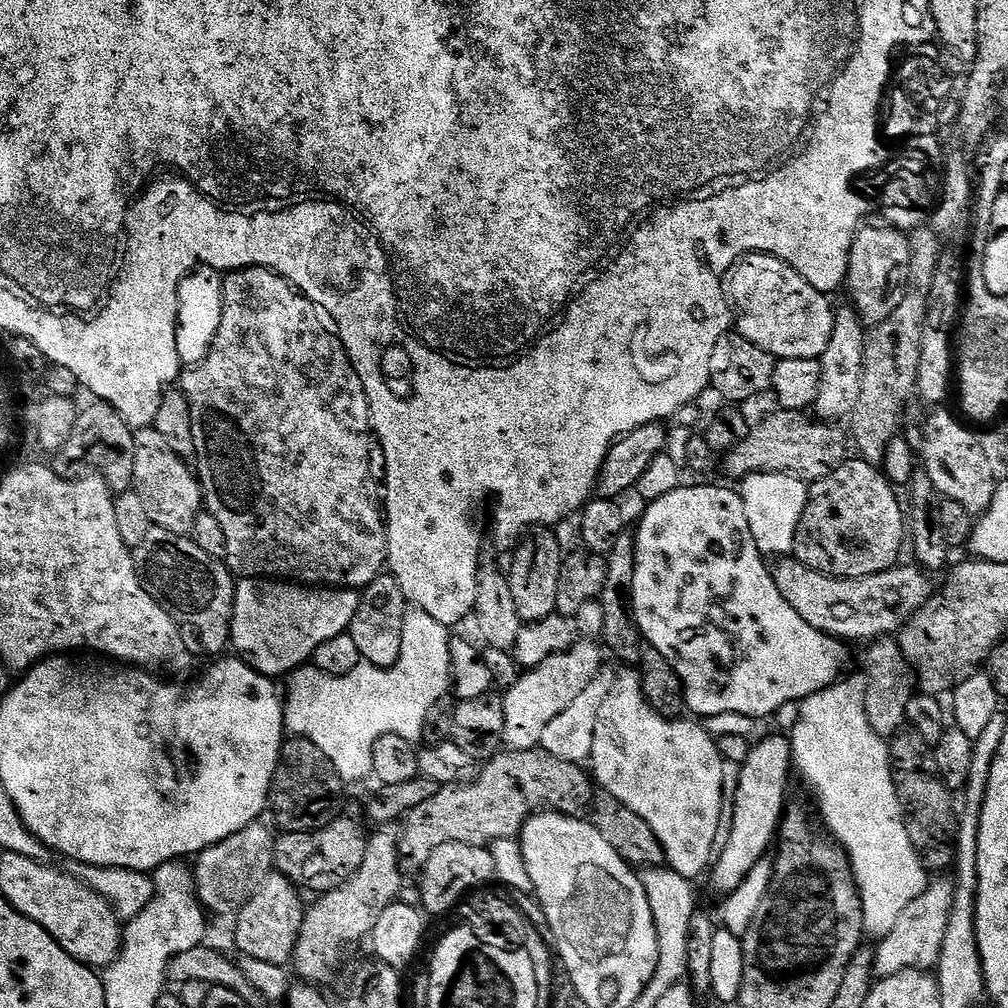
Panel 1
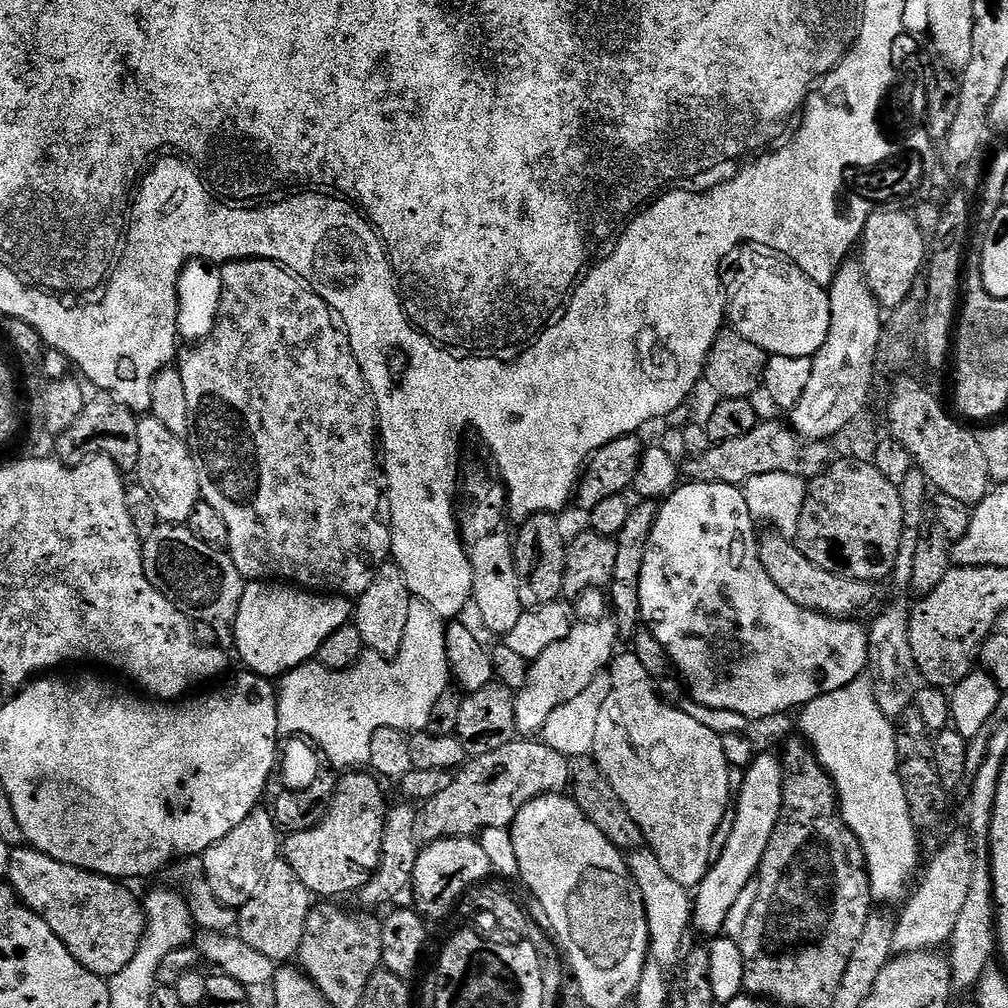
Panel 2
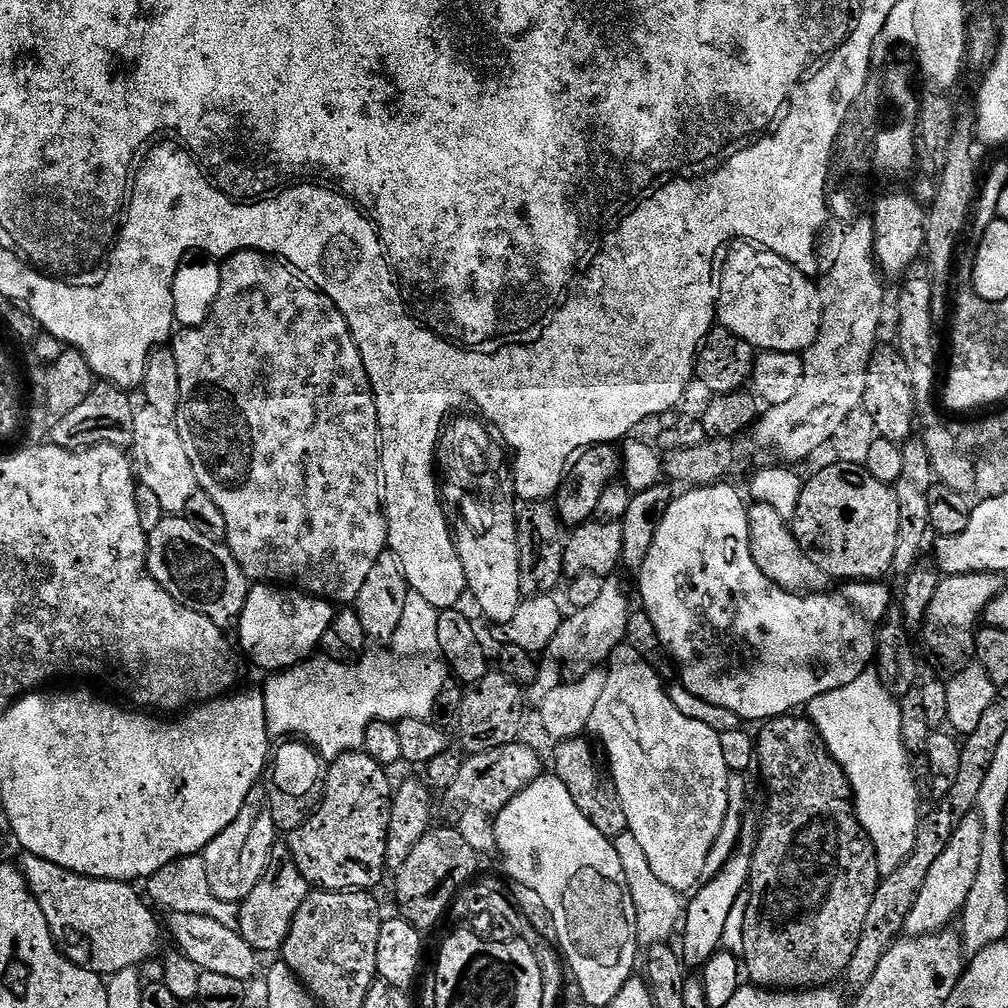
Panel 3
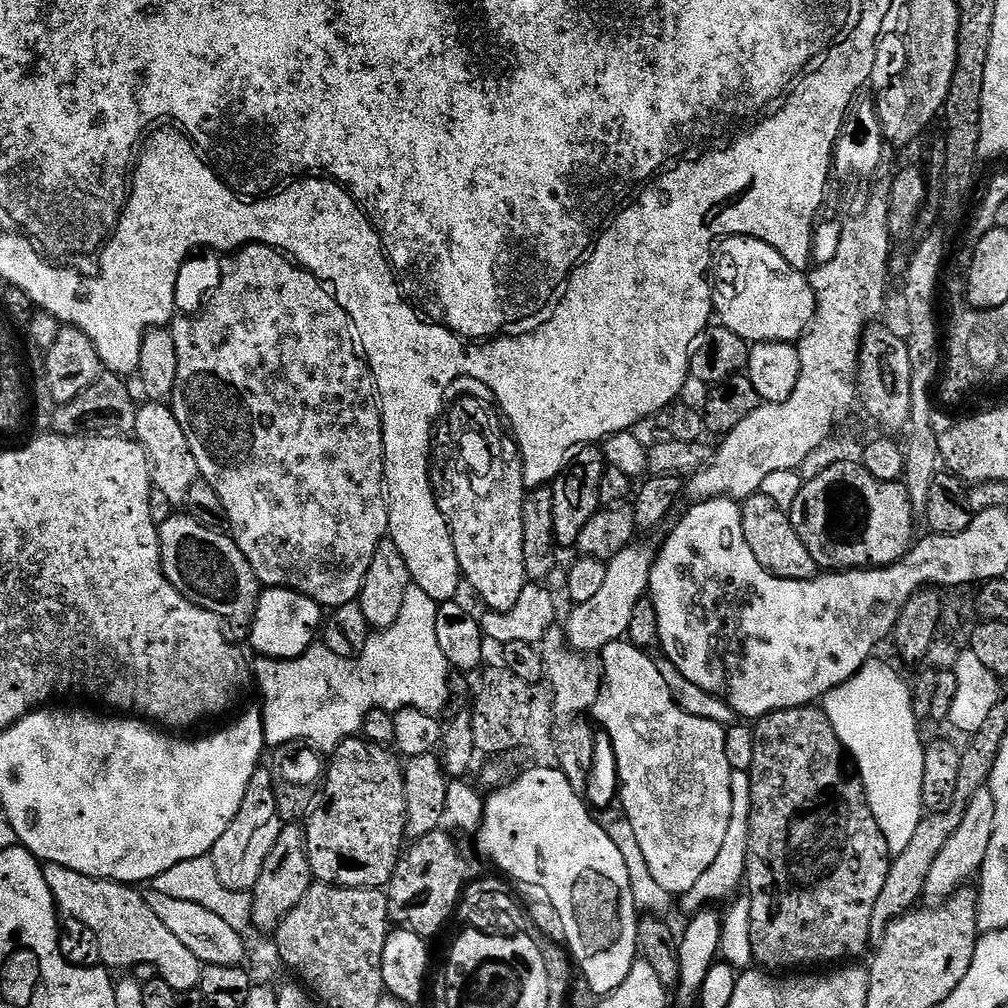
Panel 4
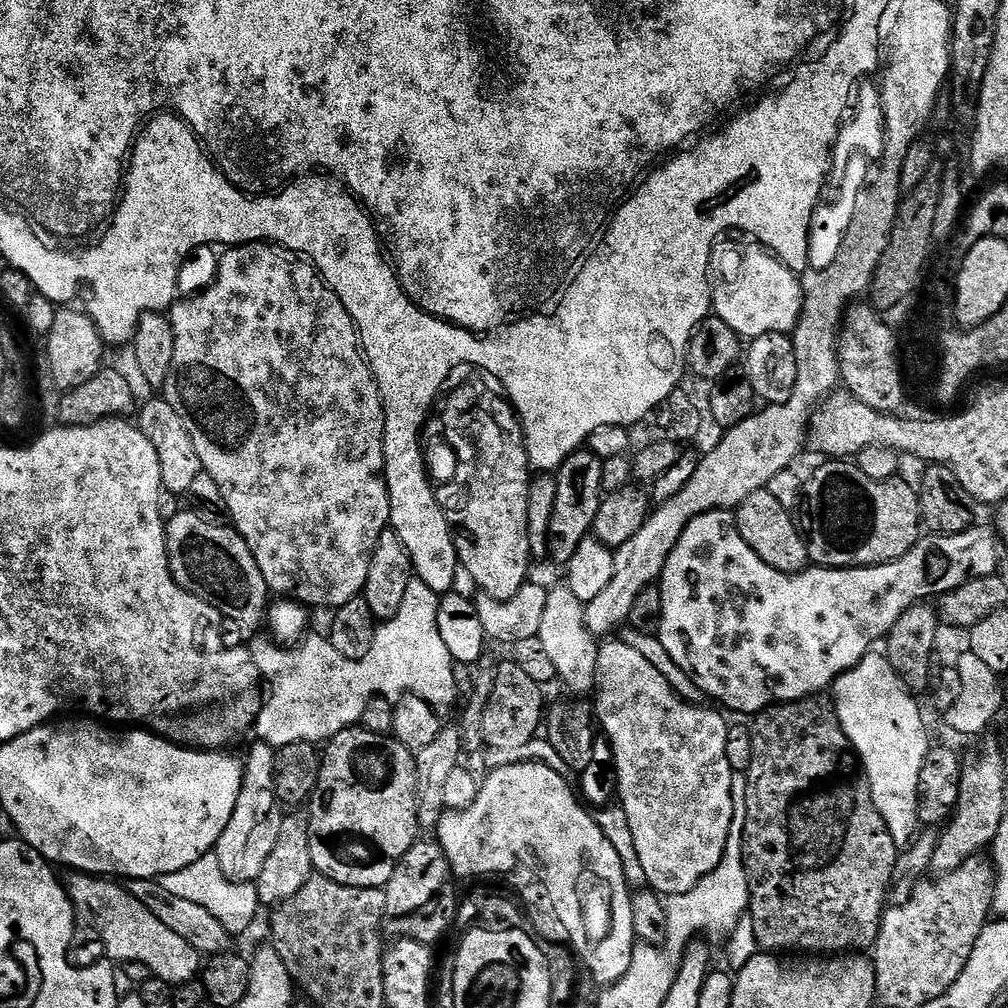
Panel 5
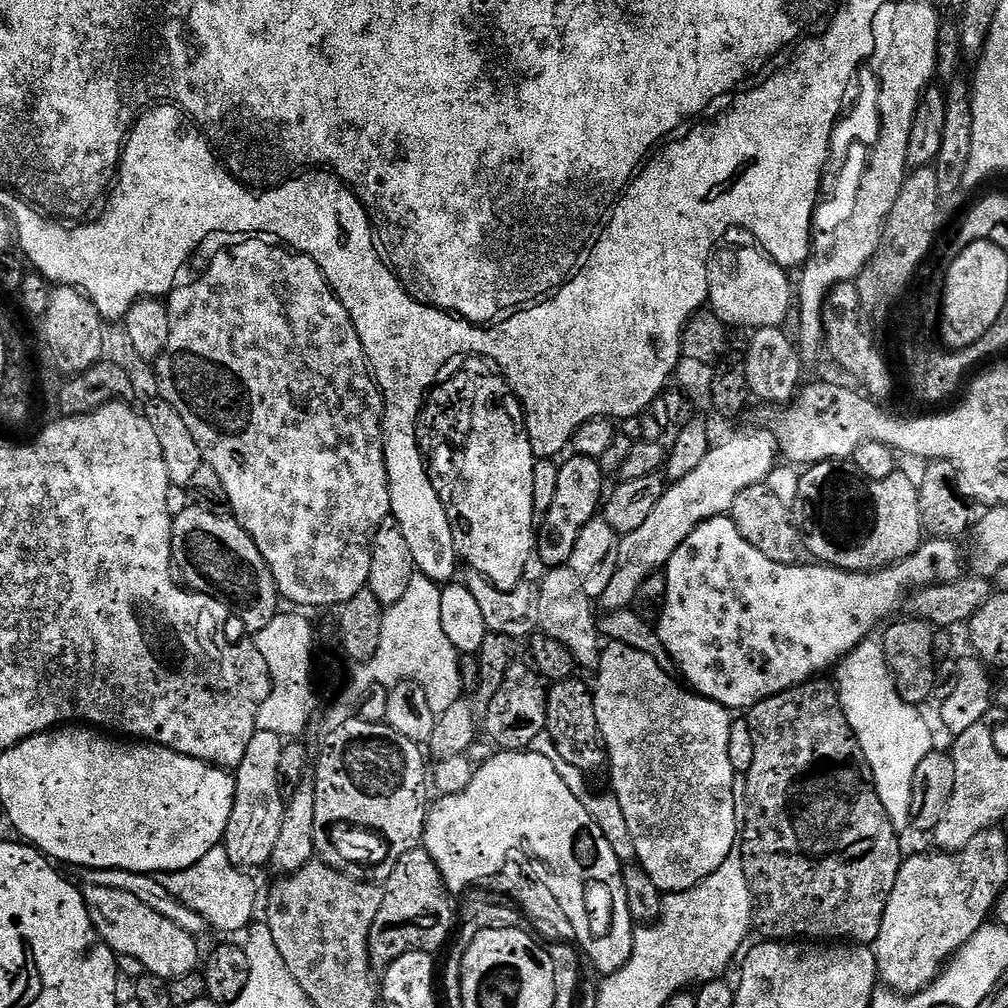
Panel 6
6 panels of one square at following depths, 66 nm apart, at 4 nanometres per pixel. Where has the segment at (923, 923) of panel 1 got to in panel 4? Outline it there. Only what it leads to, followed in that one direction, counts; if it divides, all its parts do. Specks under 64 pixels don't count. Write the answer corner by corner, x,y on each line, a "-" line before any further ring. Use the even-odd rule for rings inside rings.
977,790
972,793
967,806
964,807
964,813
956,824
956,829
949,834
942,850
934,858
930,874
926,874
923,899
929,905
943,905
948,897
969,883
968,879
971,876
973,879
979,873
986,858
986,846
990,846
990,834
994,834
994,800
987,790

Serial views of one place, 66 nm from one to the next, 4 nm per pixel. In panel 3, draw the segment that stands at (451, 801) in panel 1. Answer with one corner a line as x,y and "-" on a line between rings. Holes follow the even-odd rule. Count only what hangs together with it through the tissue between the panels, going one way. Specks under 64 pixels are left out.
515,742
469,755
462,770
458,770
454,786
447,789
446,796
457,800
464,808
477,808
489,814
501,812
518,793
542,775
539,754
522,743

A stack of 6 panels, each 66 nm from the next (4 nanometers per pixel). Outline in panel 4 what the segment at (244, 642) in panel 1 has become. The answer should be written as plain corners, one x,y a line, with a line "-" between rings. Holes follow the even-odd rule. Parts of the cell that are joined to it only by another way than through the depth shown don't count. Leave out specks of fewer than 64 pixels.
264,588
256,603
256,613
252,615
250,631
252,631
252,648
260,658
269,660
293,660
301,656
305,650
317,643
322,632
322,609
318,602
306,598
289,588

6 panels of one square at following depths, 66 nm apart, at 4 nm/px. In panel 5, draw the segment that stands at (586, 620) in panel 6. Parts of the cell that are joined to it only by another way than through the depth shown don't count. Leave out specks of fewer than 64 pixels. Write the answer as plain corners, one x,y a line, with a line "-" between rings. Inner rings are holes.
560,582
557,588
549,587
539,634
542,650
546,650
546,658
550,658
556,671
556,680
564,683
572,694
588,694
584,692
591,693
596,688
600,644
584,625
584,605
578,598
574,598
574,590
570,590
567,583

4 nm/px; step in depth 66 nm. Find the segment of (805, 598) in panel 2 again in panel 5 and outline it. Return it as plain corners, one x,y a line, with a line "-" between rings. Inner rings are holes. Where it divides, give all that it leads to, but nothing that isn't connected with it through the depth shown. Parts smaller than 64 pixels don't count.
759,488
750,498
746,498
734,509
736,529
742,534
746,546
774,570
783,572
803,572
809,567
808,548
804,545
803,535
794,519
793,513
774,498
767,488

